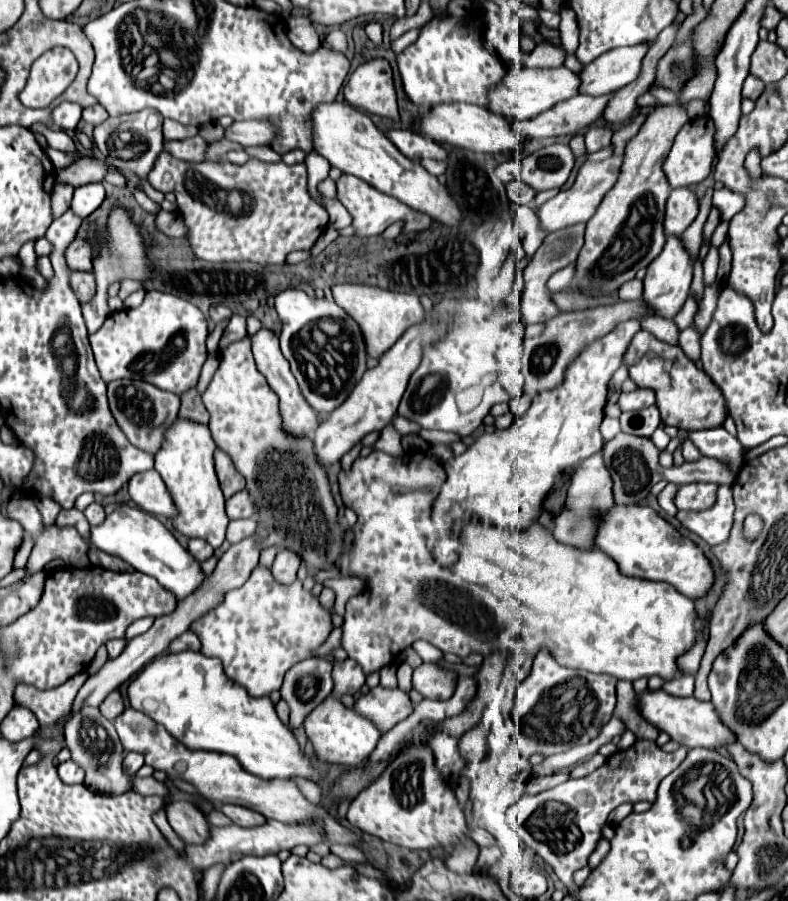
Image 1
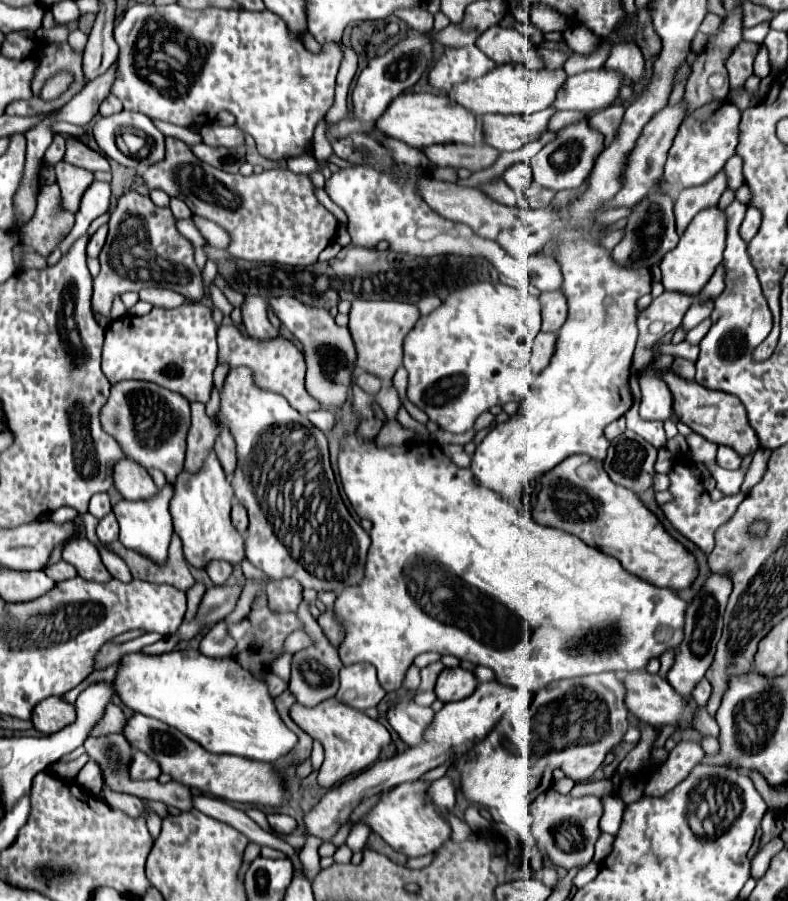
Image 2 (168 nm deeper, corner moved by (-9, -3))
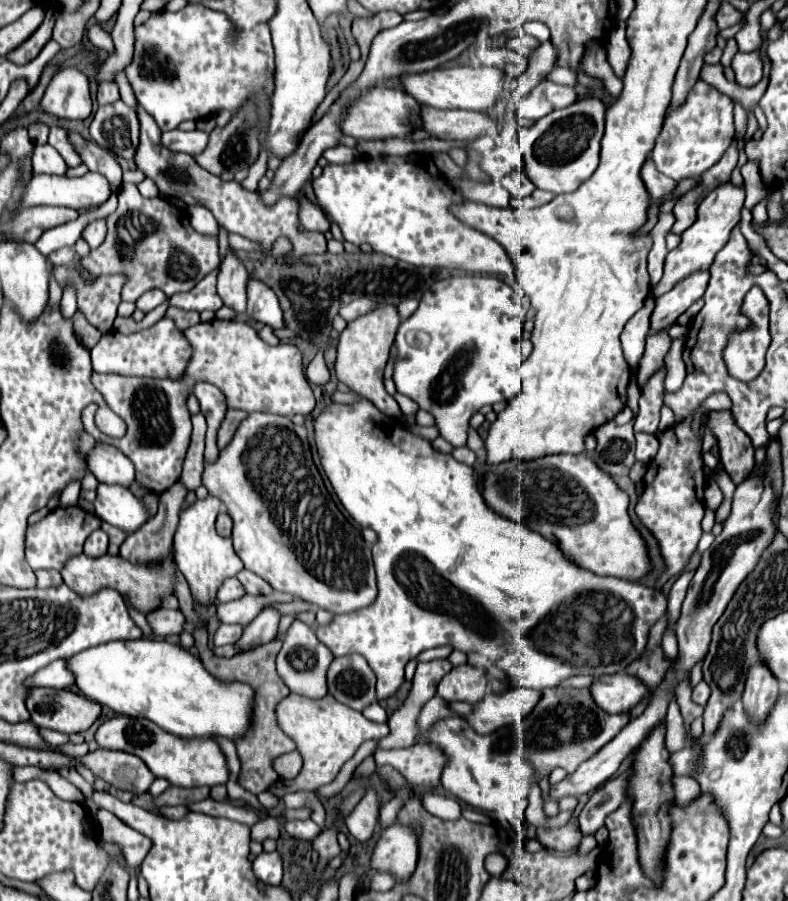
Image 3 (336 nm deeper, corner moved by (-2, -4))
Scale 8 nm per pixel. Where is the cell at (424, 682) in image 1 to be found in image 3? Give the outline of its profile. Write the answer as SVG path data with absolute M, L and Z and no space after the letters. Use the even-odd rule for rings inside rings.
M460 665L454 667L444 679L438 683L438 695L444 701L466 701L478 703L486 691L486 675L478 667Z

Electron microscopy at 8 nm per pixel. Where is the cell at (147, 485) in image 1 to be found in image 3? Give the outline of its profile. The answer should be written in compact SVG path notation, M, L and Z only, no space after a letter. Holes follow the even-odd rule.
M98 443L98 447L88 455L88 467L100 483L130 487L134 481L134 467L130 459L116 447Z

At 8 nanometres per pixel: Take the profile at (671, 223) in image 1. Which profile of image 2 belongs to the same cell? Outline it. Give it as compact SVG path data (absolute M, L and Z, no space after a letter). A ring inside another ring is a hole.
M721 170L713 180L703 186L685 188L675 200L675 218L677 218L677 234L683 234L695 214L707 206L715 206L721 194L727 190L727 174Z

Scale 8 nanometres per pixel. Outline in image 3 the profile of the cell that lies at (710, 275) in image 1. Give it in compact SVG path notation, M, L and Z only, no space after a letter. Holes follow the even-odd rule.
M666 365L644 383L640 389L640 411L634 419L634 431L646 431L646 433L656 433L658 421L660 421L660 409L664 407L664 379L666 379Z

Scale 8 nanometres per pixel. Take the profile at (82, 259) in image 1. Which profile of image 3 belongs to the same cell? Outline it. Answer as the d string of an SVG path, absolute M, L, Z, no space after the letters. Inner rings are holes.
M92 221L86 229L84 229L84 233L82 233L82 237L84 237L84 241L90 245L90 249L96 249L102 241L104 241L104 237L106 237L106 221Z

